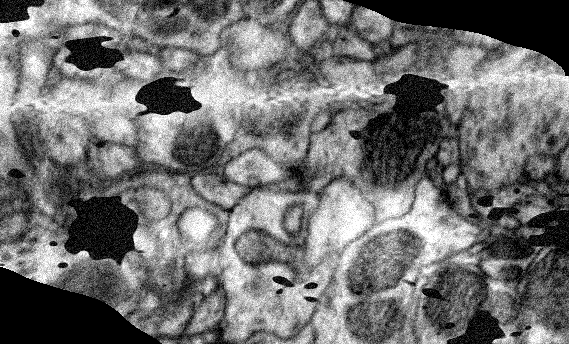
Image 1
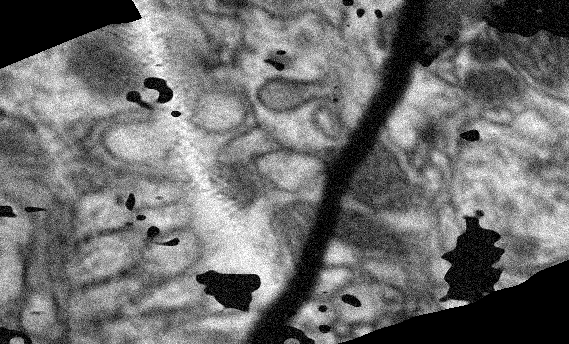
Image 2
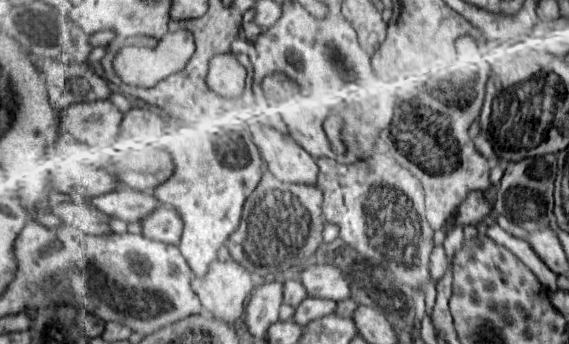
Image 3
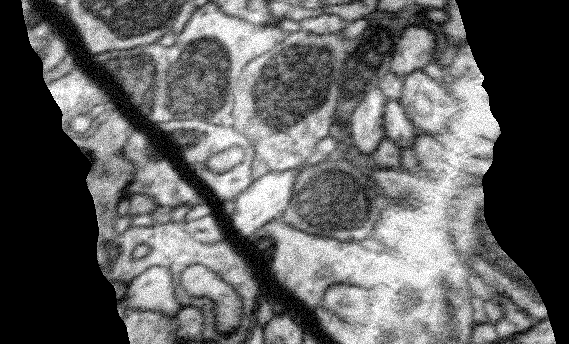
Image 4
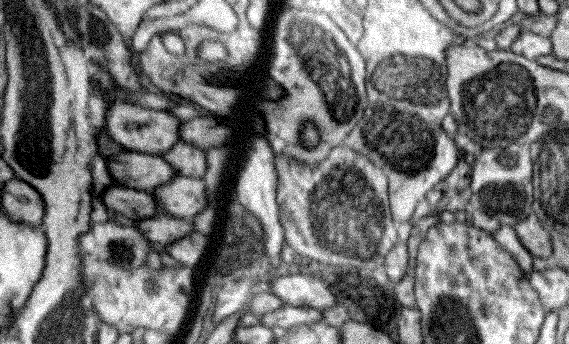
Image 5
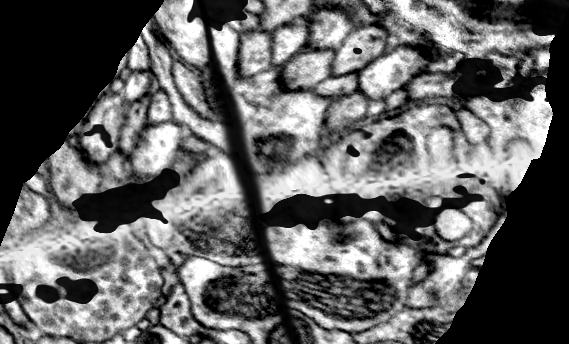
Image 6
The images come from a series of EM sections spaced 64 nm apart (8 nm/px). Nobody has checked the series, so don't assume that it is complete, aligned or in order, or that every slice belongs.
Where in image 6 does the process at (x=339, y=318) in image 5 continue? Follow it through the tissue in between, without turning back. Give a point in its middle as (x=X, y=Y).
(x=118, y=167)

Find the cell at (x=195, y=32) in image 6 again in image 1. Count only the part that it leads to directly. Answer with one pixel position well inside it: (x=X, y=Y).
(x=254, y=45)

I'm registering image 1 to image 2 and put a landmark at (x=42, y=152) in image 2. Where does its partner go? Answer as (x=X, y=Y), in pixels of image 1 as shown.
(x=27, y=214)

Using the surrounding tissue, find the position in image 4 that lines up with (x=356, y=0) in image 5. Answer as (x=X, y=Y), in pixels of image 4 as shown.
(x=99, y=115)

